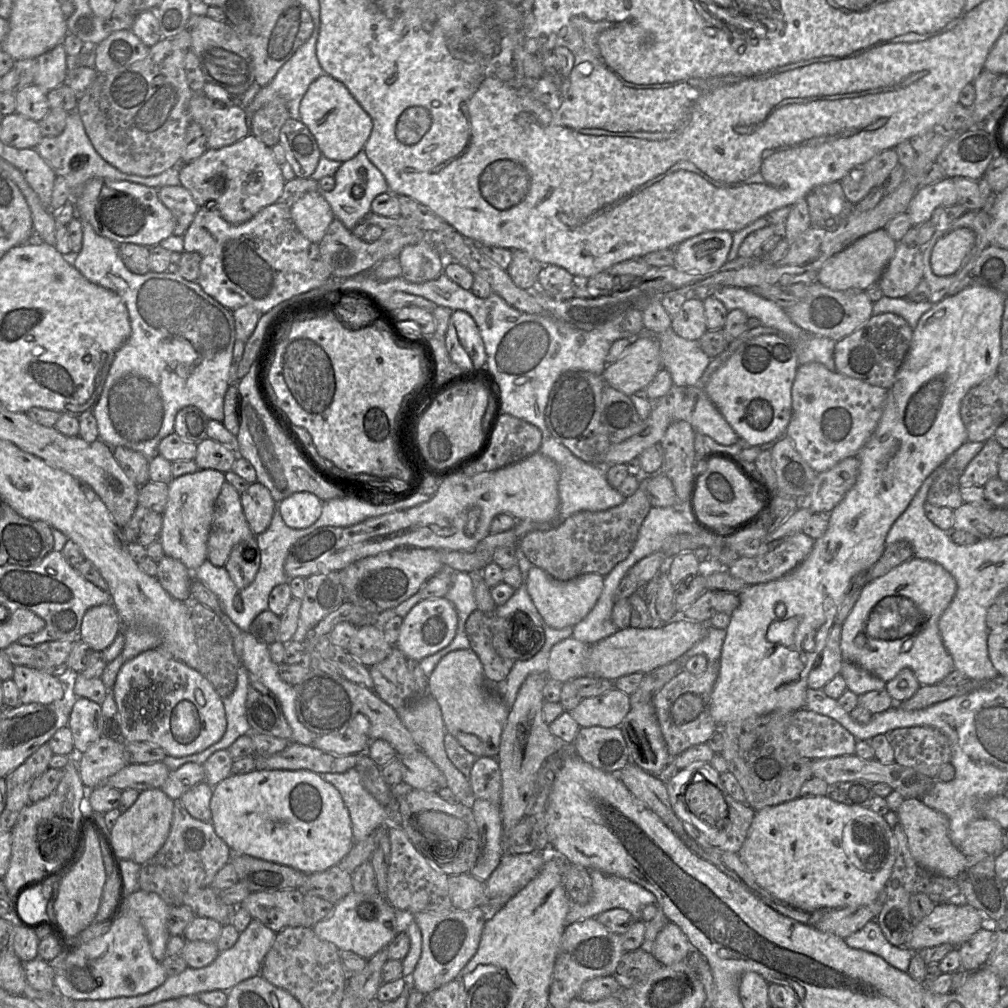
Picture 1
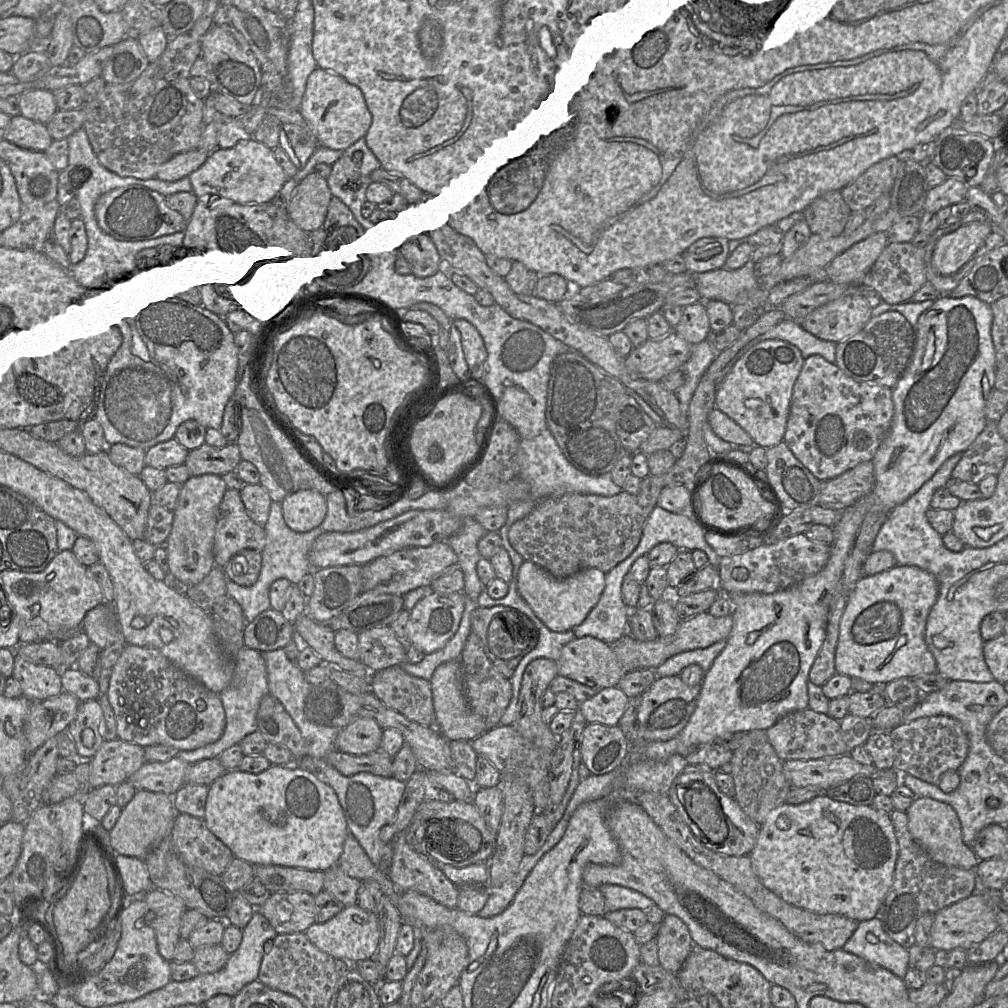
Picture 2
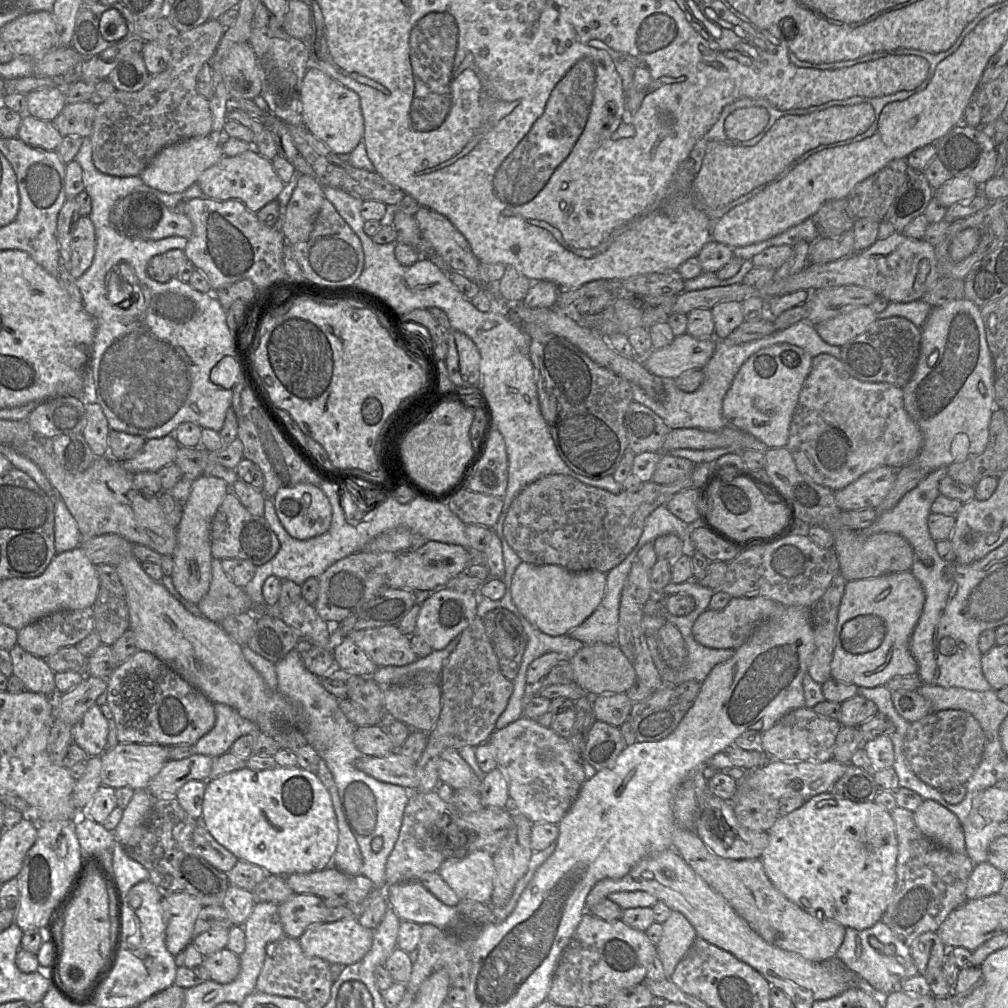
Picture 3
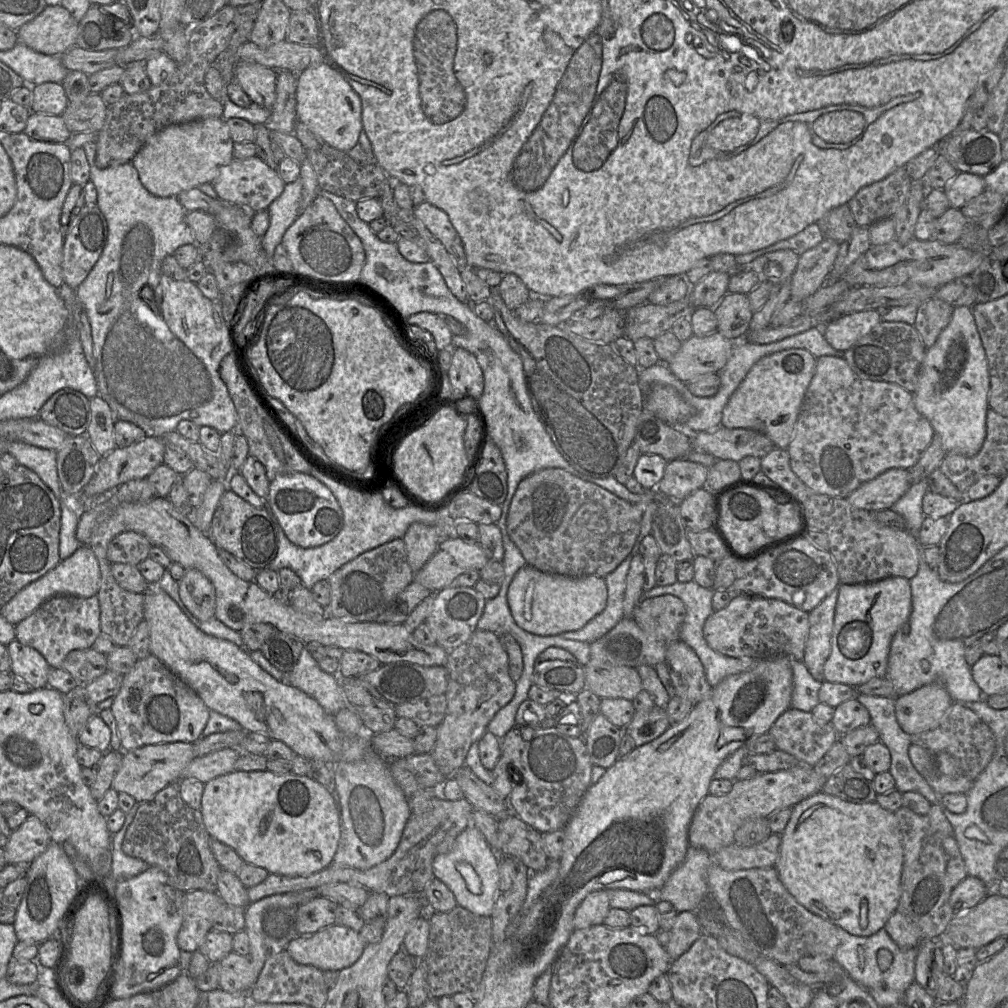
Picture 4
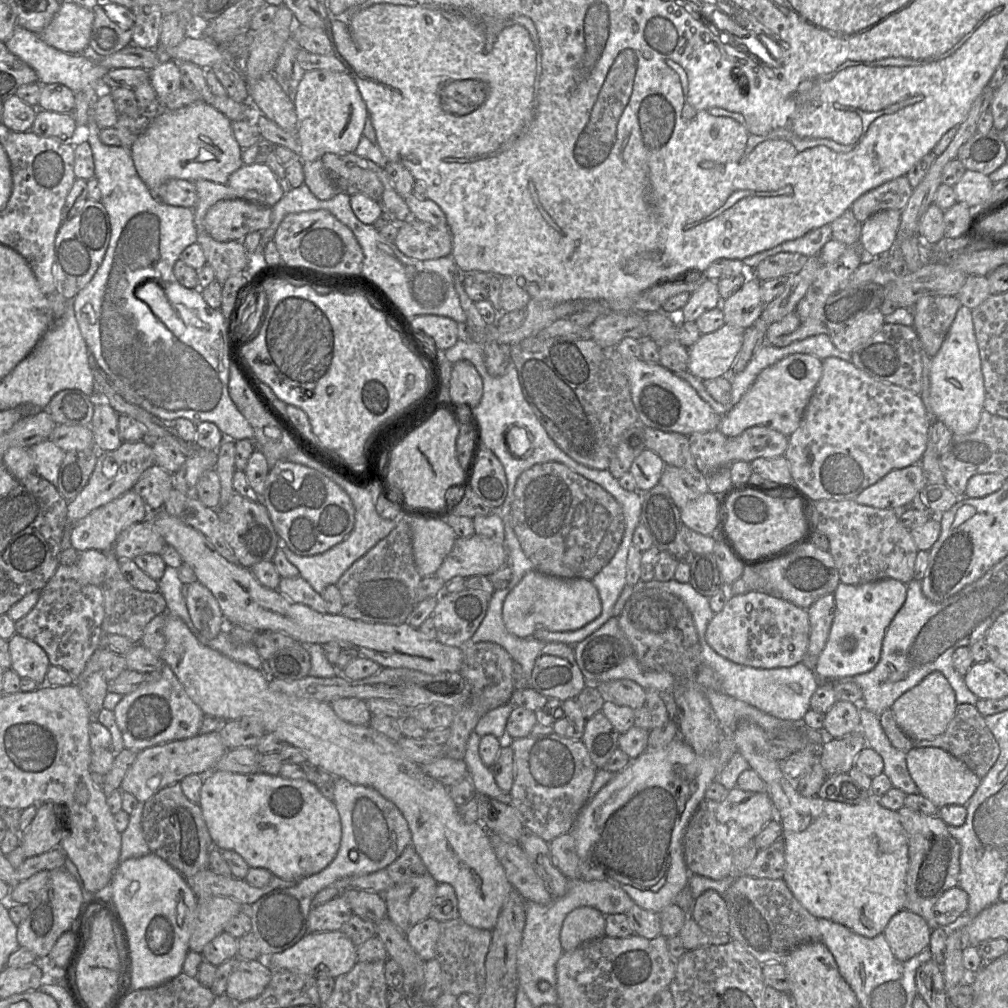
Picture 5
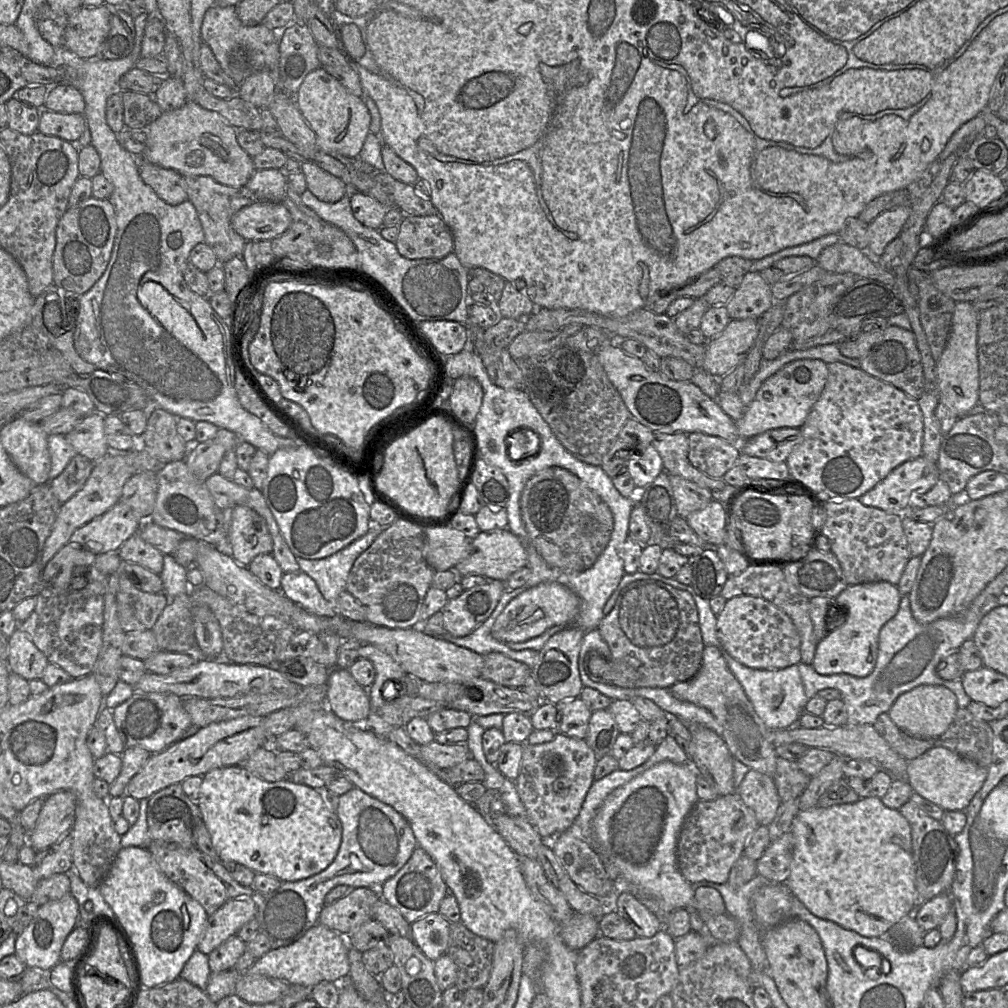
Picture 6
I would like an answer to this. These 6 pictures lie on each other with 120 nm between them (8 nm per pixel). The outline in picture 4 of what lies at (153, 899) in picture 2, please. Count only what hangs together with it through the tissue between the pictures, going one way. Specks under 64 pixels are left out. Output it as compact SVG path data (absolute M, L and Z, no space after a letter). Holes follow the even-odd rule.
M186 892L183 897L182 926L177 936L180 950L191 953L198 950L226 905L216 892Z

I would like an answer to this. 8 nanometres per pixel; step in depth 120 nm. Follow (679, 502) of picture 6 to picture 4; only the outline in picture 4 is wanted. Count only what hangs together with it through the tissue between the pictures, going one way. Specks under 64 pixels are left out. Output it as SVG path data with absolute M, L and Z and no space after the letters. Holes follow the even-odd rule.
M687 459L671 460L666 464L657 491L667 499L681 501L697 489L706 487L708 468Z

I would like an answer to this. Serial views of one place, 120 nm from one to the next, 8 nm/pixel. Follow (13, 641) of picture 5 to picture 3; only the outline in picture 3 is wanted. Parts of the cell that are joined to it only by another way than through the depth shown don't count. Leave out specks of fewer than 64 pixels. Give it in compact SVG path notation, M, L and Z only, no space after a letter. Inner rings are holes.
M18 644L10 651L13 675L24 685L25 690L55 697L55 673L43 658L32 655Z

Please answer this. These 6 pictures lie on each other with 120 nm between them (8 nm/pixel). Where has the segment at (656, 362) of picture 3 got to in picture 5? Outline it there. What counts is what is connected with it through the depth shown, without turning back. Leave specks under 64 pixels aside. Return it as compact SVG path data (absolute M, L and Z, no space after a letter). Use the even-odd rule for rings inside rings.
M725 323L712 333L702 334L697 342L688 348L688 372L701 380L727 376L742 347L744 330Z

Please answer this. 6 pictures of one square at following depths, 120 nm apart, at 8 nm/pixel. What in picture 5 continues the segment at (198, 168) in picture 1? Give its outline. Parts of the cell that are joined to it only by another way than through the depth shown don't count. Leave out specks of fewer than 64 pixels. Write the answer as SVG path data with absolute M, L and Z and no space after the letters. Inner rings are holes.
M266 164L241 166L230 175L227 185L235 191L237 199L266 207L273 207L285 194L273 172Z

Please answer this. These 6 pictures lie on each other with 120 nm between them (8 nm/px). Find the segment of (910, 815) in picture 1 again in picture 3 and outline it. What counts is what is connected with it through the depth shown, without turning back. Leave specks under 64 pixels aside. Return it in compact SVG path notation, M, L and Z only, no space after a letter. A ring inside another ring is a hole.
M923 800L913 812L921 832L940 846L957 853L966 853L965 838L958 817L934 800Z

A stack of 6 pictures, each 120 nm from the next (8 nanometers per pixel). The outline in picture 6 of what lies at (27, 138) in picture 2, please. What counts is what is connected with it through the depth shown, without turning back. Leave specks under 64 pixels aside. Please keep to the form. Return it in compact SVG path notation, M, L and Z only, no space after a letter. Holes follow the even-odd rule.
M50 110L41 111L38 132L59 137L68 142L77 142L86 126L83 114L62 114Z

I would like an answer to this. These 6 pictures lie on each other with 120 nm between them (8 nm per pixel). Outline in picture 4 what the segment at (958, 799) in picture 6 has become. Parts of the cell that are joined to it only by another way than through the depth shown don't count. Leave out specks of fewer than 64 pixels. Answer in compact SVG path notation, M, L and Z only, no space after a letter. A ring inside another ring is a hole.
M910 744L908 754L915 769L938 795L967 794L972 787L974 781L963 773L959 762L951 754L939 752L933 755L916 744Z

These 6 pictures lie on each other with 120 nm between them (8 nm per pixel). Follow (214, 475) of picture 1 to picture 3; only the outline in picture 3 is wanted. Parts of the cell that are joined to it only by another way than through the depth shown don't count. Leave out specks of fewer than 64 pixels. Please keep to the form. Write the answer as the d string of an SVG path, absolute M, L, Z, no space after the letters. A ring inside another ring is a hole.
M202 475L193 480L191 492L182 509L182 517L176 527L177 544L172 554L174 563L171 578L183 598L197 604L208 592L212 575L210 530L212 520L230 486L221 478Z

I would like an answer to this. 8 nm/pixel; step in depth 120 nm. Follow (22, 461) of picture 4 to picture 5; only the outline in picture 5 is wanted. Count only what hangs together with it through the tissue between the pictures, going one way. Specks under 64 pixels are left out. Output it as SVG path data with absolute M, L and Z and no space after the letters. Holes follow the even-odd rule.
M50 440L28 448L34 462L34 472L57 487L58 473L66 452Z

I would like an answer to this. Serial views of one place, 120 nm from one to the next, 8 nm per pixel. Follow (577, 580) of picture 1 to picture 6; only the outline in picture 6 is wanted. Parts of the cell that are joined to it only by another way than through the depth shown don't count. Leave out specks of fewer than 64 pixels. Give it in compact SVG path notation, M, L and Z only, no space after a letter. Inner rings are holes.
M543 582L527 589L506 605L492 626L491 635L503 643L524 642L541 635L552 626L571 625L578 607L579 598L568 587L558 582Z

